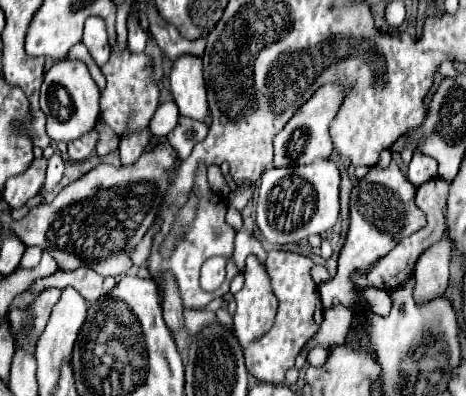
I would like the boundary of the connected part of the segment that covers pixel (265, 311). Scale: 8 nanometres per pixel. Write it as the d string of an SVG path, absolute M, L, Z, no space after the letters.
M249 256L245 264L245 284L233 298L237 310L233 314L233 330L239 338L241 346L257 340L269 326L273 324L277 312L277 298L271 290L271 278L265 266L255 258Z

